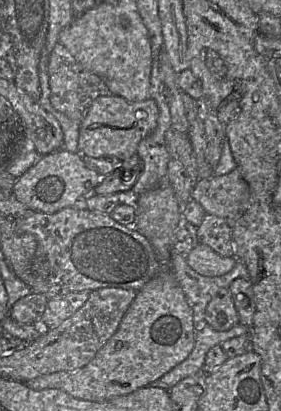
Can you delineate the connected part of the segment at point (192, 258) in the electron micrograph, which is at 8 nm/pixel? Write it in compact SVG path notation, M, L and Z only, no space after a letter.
M198 243L187 256L187 263L198 274L207 277L222 276L230 272L238 260L223 257L209 246Z

